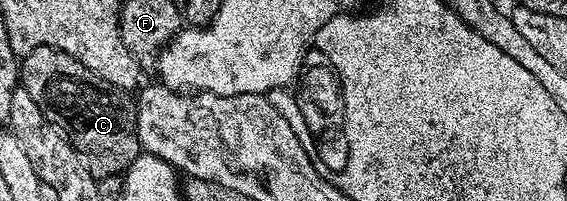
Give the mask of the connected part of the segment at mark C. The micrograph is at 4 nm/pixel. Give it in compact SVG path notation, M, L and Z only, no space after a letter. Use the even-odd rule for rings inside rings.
M49 46L34 48L34 52L23 55L20 63L20 86L26 92L30 92L30 96L34 96L34 104L42 108L44 115L67 134L72 147L87 162L93 178L99 180L115 174L123 175L142 152L140 140L136 135L136 102L133 95L102 80L102 76L90 72L86 64L78 64L74 56Z

